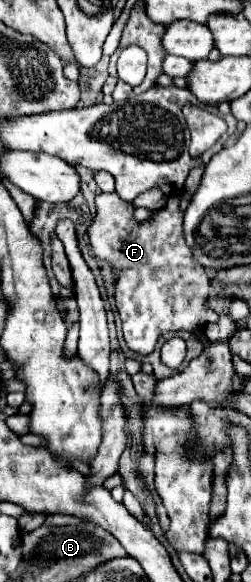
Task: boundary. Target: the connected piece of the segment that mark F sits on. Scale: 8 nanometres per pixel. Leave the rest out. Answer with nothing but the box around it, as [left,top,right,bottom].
[88,193,218,355]

